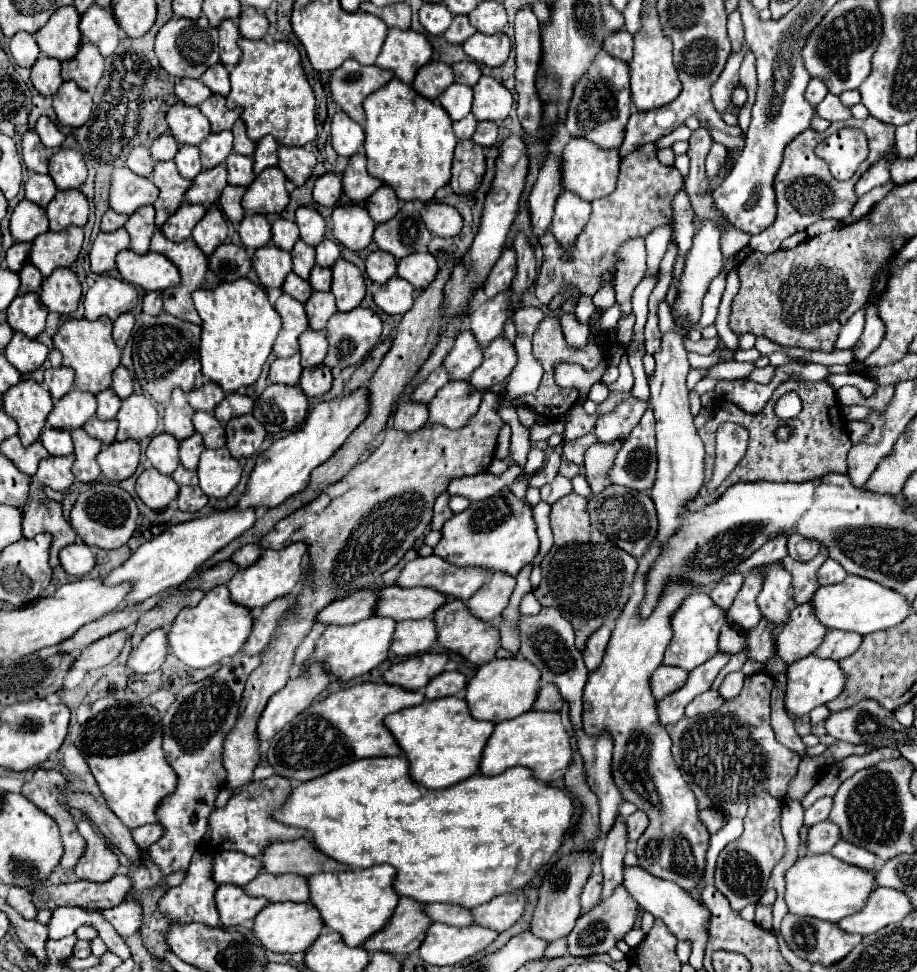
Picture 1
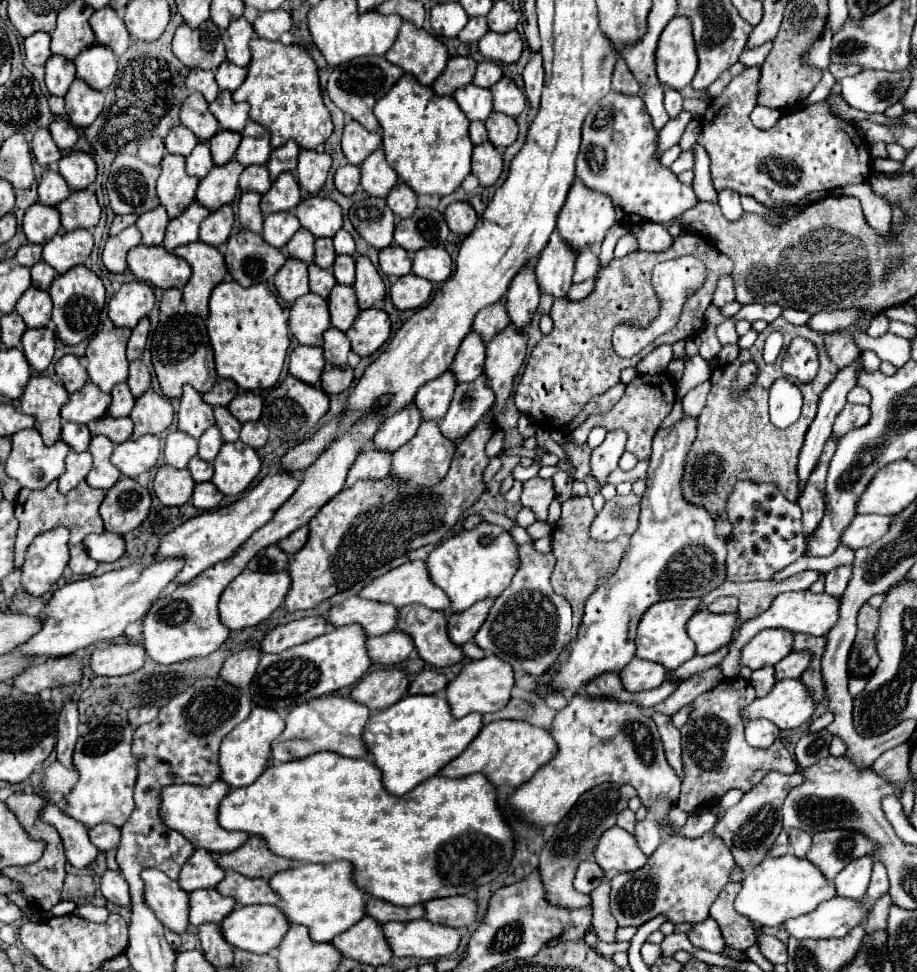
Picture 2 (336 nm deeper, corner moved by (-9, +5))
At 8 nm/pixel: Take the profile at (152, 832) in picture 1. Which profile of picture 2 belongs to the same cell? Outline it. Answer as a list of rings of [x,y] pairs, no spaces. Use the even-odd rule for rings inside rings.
[[[98,825],[88,829],[90,841],[100,849],[100,851],[108,851],[118,847],[120,843],[120,829],[114,825]]]

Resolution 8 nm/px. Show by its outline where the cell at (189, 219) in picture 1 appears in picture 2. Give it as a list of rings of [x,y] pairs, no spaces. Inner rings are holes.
[[[192,201],[192,205],[176,219],[172,219],[166,227],[166,237],[164,237],[164,247],[168,251],[174,251],[180,245],[188,245],[198,239],[198,229],[200,223],[210,215],[206,207],[202,207],[198,201]]]

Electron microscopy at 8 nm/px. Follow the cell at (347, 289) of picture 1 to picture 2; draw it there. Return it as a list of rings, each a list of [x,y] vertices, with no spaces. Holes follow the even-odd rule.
[[[360,255],[356,259],[356,281],[354,281],[354,287],[356,287],[356,295],[358,295],[358,305],[362,309],[374,307],[386,295],[384,281],[382,281],[378,269],[370,263],[368,257]]]

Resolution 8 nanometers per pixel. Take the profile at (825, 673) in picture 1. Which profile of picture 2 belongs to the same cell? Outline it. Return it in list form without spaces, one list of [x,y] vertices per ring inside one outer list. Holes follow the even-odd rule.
[[[784,679],[778,681],[776,687],[764,695],[754,699],[750,705],[746,705],[740,715],[744,721],[752,719],[768,719],[778,729],[796,729],[804,725],[816,709],[814,699],[802,687],[800,679]]]

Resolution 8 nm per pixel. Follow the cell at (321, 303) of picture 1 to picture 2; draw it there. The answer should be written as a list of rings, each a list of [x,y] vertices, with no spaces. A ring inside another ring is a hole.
[[[336,285],[328,297],[328,305],[330,305],[330,317],[332,317],[332,325],[340,331],[348,331],[354,323],[354,319],[360,313],[358,307],[358,299],[356,299],[356,291],[352,285]]]

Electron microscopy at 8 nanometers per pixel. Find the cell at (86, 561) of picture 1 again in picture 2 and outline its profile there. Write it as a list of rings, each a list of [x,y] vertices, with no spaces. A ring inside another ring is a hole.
[[[100,533],[100,535],[88,535],[84,539],[86,551],[92,559],[96,559],[98,563],[112,563],[116,559],[120,559],[126,551],[126,541],[122,535],[118,533]]]

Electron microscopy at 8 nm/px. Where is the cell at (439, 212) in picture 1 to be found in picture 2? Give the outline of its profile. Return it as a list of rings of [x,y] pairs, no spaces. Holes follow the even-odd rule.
[[[450,203],[444,211],[444,219],[452,233],[456,235],[468,235],[476,227],[476,211],[470,203]]]

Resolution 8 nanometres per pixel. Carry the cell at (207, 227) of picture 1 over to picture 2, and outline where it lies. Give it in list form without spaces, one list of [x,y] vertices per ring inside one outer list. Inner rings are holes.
[[[224,205],[204,219],[204,223],[200,227],[200,241],[218,247],[220,243],[224,243],[228,239],[232,225],[234,225],[232,207]]]

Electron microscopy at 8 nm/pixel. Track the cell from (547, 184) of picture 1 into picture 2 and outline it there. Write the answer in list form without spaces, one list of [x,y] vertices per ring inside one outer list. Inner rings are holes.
[[[524,267],[510,283],[510,289],[506,293],[506,313],[516,331],[522,331],[524,327],[530,325],[532,315],[536,313],[538,307],[538,299],[540,289],[534,271],[530,267]]]

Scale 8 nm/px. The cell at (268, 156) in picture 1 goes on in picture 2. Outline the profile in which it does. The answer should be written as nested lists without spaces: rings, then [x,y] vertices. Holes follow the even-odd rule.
[[[288,141],[286,145],[274,149],[272,155],[270,155],[270,161],[268,161],[270,179],[274,181],[284,171],[292,173],[294,167],[296,167],[296,163],[298,163],[298,153],[300,153],[300,149],[298,149],[298,145],[294,141]]]

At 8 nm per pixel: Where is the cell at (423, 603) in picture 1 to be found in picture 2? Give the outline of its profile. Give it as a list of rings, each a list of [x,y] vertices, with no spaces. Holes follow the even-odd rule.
[[[360,597],[346,599],[342,605],[332,607],[326,615],[328,625],[342,627],[342,625],[358,623],[368,637],[394,631],[396,619],[398,619],[398,609],[394,609],[392,605],[366,601]]]

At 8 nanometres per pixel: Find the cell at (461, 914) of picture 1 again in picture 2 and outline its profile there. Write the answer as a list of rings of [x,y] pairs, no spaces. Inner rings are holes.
[[[366,897],[366,915],[372,917],[378,923],[388,923],[388,921],[414,921],[424,917],[424,909],[420,907],[394,907],[392,903],[386,903],[382,899]]]

